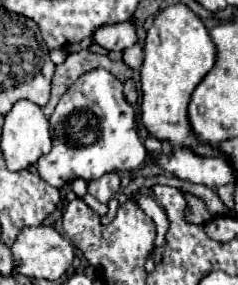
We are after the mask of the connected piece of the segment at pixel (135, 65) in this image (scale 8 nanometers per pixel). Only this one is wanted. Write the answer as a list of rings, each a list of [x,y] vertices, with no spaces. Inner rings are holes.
[[[135,43],[131,49],[125,49],[123,51],[123,61],[133,69],[137,71],[143,63],[143,45],[141,43]]]

